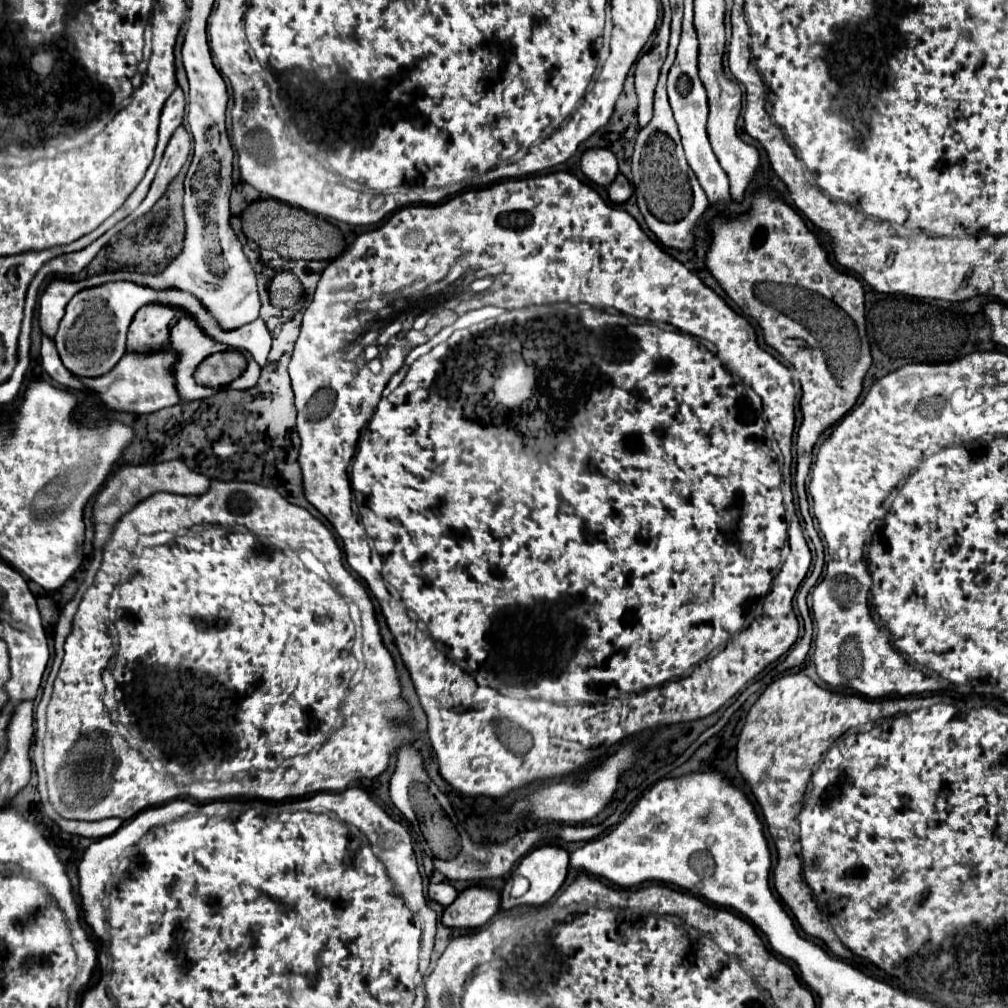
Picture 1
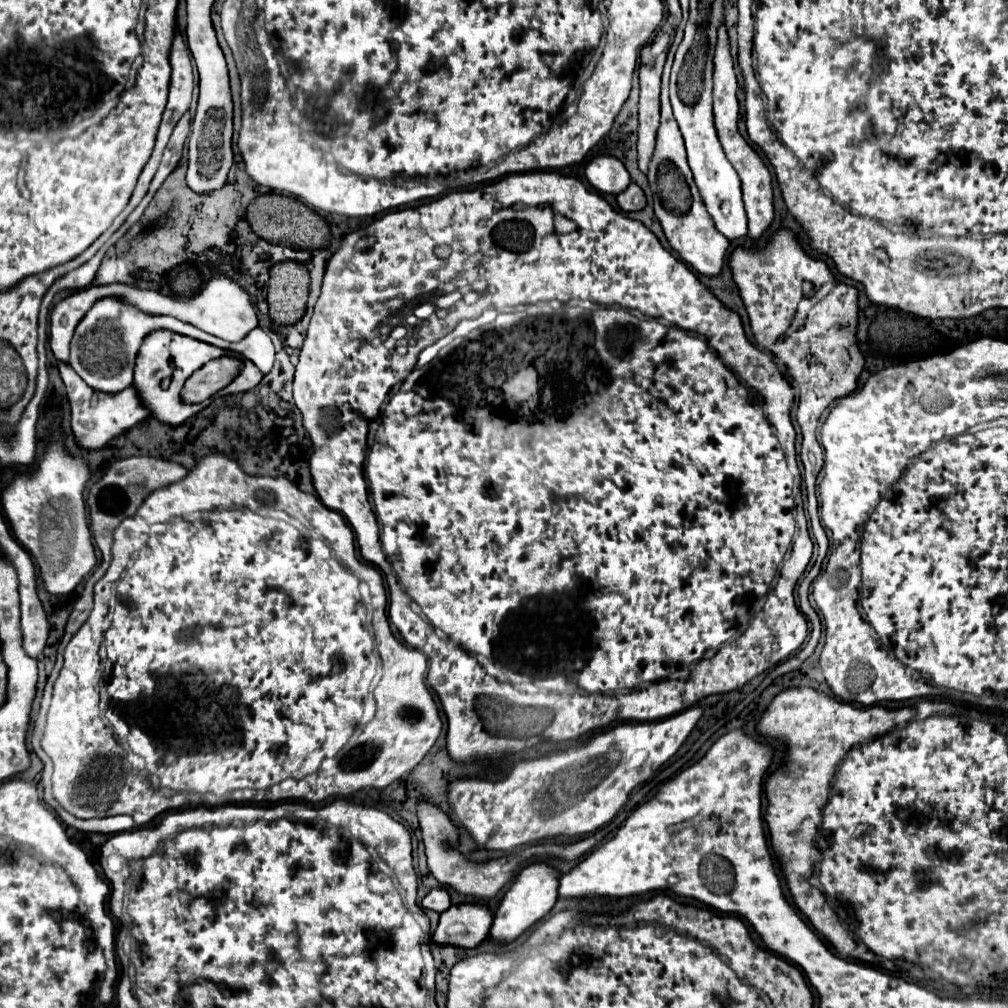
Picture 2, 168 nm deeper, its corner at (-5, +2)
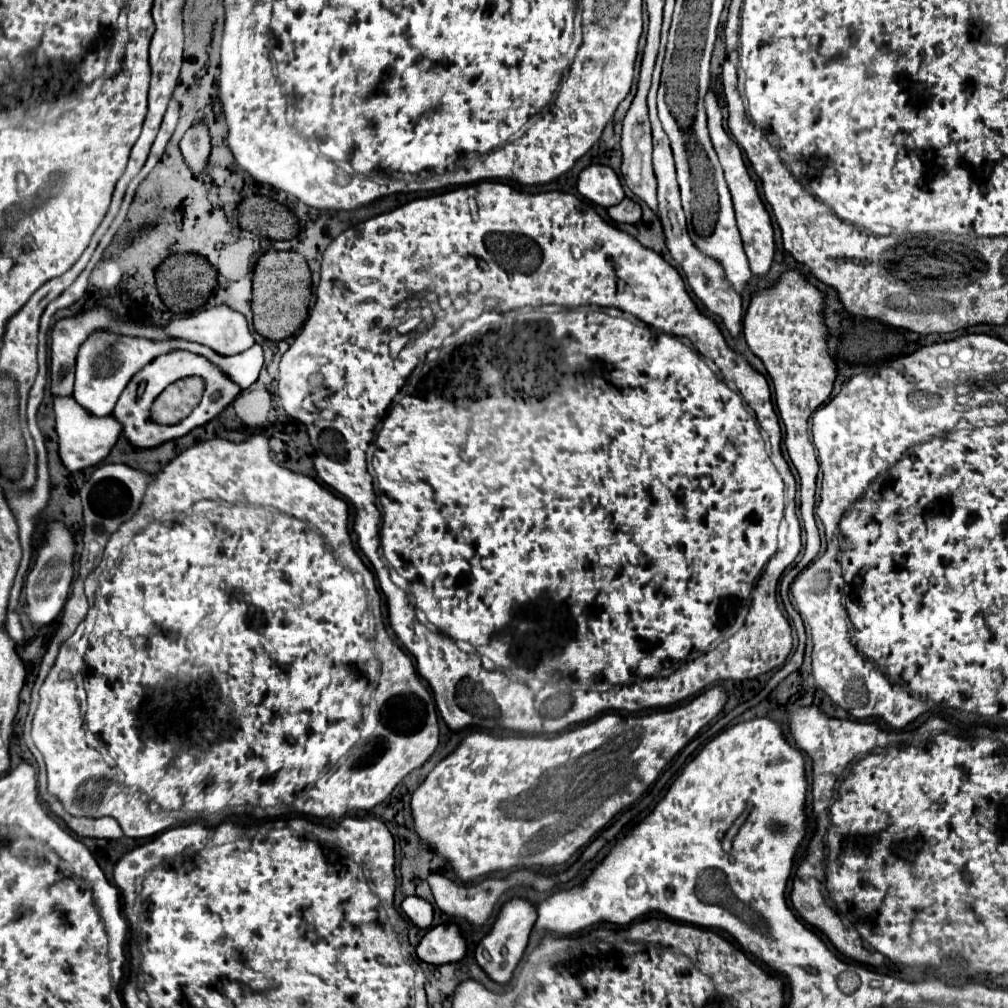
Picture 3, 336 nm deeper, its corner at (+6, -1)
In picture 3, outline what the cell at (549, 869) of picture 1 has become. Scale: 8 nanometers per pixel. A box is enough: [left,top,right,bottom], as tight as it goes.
[475,900,537,984]

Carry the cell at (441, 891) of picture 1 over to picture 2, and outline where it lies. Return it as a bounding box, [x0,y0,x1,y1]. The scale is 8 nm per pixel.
[422,887,450,913]

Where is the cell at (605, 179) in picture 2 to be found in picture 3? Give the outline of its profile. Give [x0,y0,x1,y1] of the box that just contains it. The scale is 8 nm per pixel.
[577,164,625,208]

